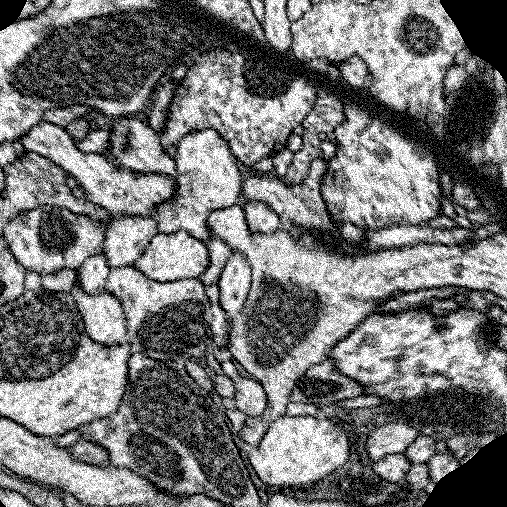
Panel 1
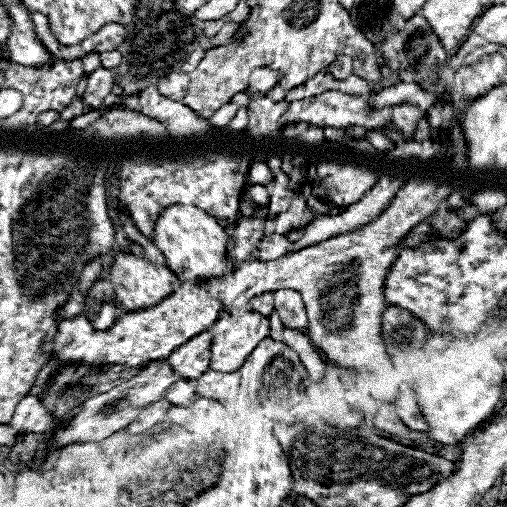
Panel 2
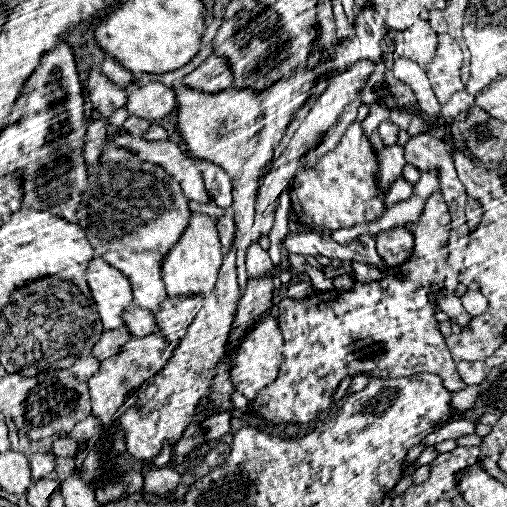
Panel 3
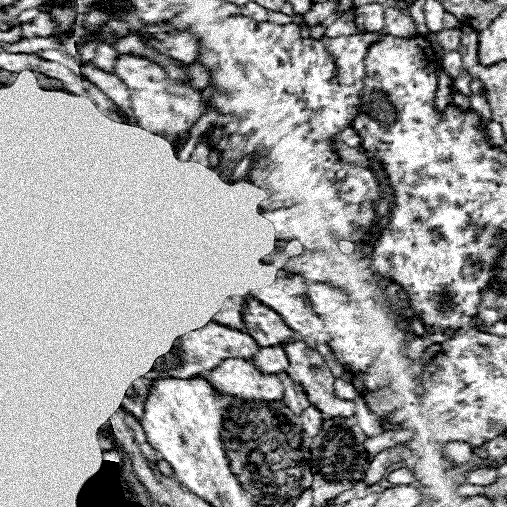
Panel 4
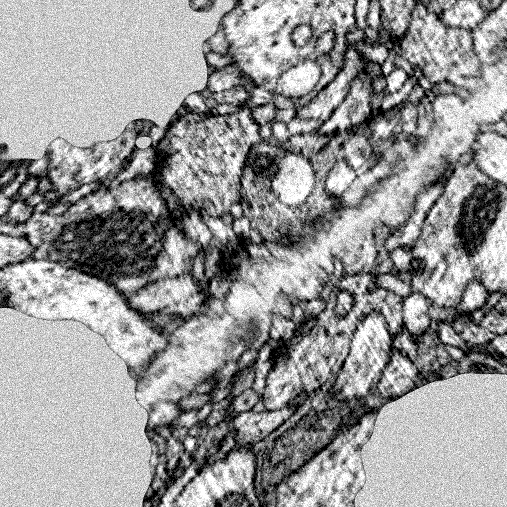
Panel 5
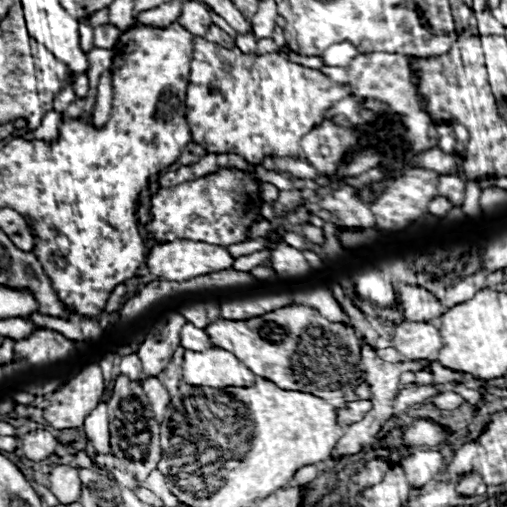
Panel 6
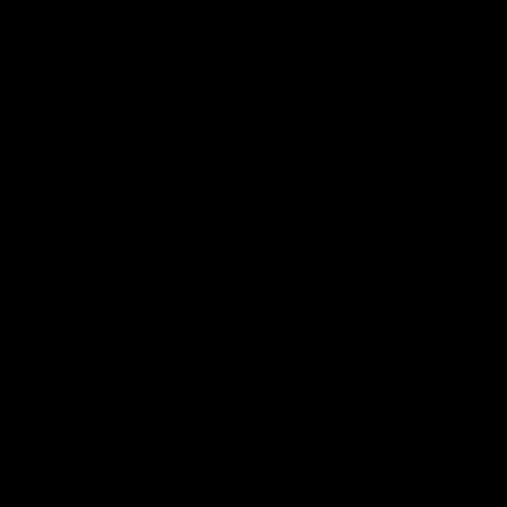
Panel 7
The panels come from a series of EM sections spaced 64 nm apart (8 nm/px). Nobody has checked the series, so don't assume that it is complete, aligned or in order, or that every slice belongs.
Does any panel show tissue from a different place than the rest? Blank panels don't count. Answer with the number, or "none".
5

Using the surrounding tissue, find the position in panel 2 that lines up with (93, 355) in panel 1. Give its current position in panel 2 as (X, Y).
(238, 442)

